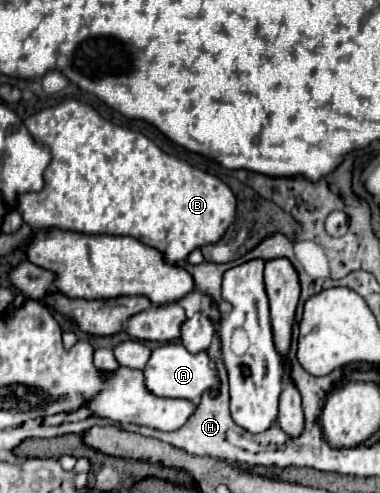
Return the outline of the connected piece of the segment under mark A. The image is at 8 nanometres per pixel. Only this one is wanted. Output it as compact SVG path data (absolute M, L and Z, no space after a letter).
M166 343L152 351L152 357L144 369L146 387L158 397L178 397L178 399L200 399L204 393L210 397L218 397L220 393L220 379L216 367L212 367L210 357L206 351L196 355L182 349L180 343Z

